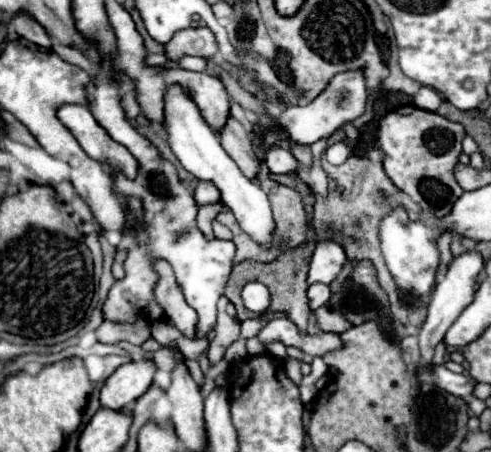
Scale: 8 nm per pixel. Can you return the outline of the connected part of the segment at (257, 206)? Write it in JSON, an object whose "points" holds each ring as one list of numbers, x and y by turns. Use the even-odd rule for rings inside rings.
{"points":[[173,85,165,95,165,131,167,131,169,145,171,145,173,153,177,155,177,159,181,161,181,165,193,177,213,181,221,191,221,201,233,211,241,229,261,249,271,249,271,241,273,241,273,233,275,233,275,221,273,221,271,205,269,205,265,191,241,173,241,169,235,165,235,161,219,145,219,137,203,121,197,105,177,85]]}

